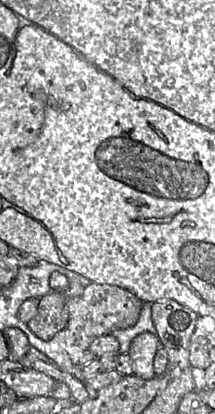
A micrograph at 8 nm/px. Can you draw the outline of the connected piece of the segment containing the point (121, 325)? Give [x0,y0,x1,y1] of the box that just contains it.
[62,282,142,366]

